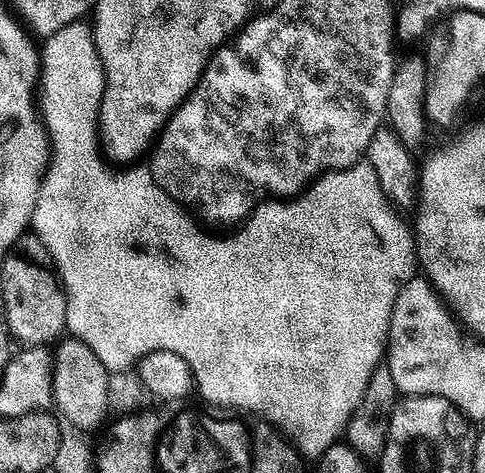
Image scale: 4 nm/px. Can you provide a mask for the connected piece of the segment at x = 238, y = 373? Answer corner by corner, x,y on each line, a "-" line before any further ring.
85,21
63,25
59,33
51,33
39,47
39,82
35,95
39,100
39,118
49,135
49,166
45,168
45,176
39,185
31,231
40,239
44,254
50,255
48,258
61,286
65,288
65,325
68,334
97,352
99,361
103,361
110,373
132,368
142,355
152,351
175,353
189,363
189,368
193,370
196,394
201,394
207,402
249,411
245,413
260,417
276,427
302,456
320,457
331,444
346,434
349,418
361,400
367,381
386,352
395,297
415,271
415,236
412,230
397,216
400,214
381,188
372,164
358,161
342,171
327,171
318,175
304,190
292,197
266,198
257,204
239,229
234,230
237,231
234,235
213,235
209,239
208,233
204,231
206,228
158,186
148,166
125,165
120,169
113,165
105,167
106,160
103,158
97,130
97,113
101,109
101,98
105,92
105,70
100,61
93,40
93,28

